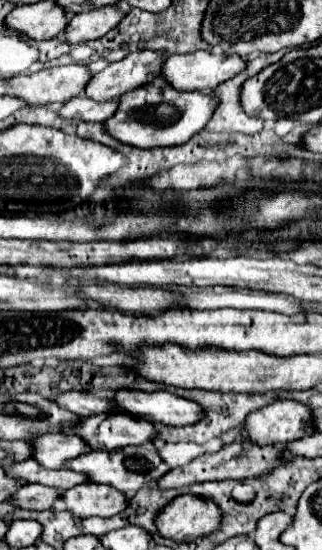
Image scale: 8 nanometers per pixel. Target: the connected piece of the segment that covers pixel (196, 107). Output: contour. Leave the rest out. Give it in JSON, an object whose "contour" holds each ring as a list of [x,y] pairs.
{"contour":[[[157,76],[149,84],[121,96],[119,108],[115,116],[105,122],[105,128],[119,142],[137,148],[179,146],[199,134],[213,118],[213,112],[217,112],[217,100],[213,100],[211,94],[179,92],[163,76]]]}

